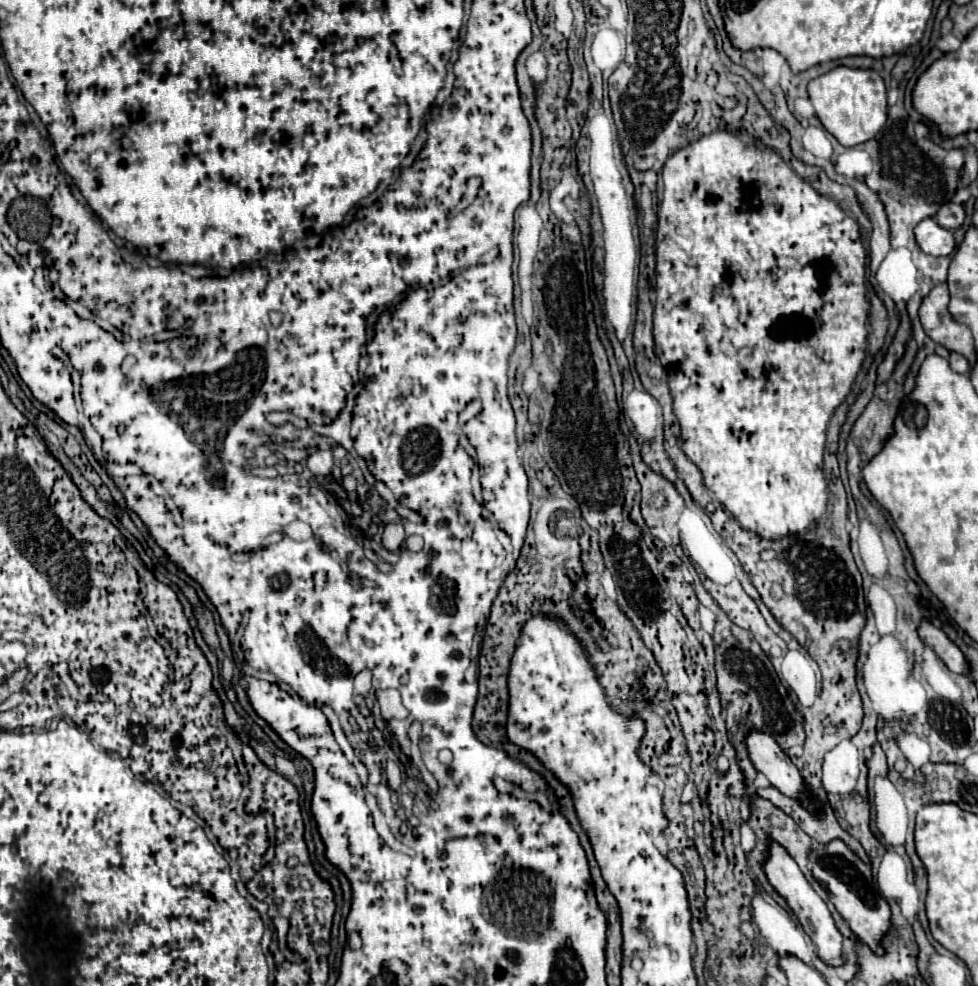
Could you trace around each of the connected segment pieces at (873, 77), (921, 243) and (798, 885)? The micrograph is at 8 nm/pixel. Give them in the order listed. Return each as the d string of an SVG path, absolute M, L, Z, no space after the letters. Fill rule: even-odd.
M836 67L808 83L808 95L816 109L816 117L842 147L854 147L874 139L886 123L886 87L874 69Z
M924 219L914 229L914 239L918 247L928 255L950 255L956 247L952 231L942 229L934 219Z
M776 841L768 843L768 859L764 863L764 873L766 873L768 881L770 881L770 885L786 899L786 903L790 905L790 909L794 911L794 915L798 917L798 921L804 927L804 931L808 933L808 937L814 941L814 945L818 949L818 957L824 963L828 963L828 965L840 965L840 963L844 963L844 959L842 959L842 935L836 929L834 919L832 919L826 903L810 887L810 883L806 881L806 877L802 875L802 871L794 863L794 859L786 853L786 849L782 845L778 845Z

